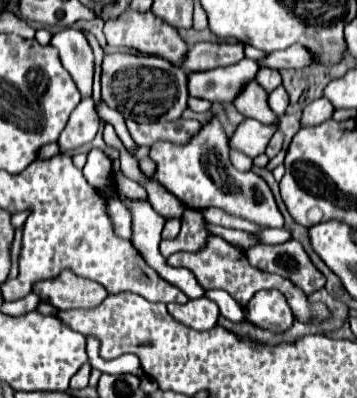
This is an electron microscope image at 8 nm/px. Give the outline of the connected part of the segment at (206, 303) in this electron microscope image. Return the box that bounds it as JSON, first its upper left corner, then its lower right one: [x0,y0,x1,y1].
[167,298,219,330]

